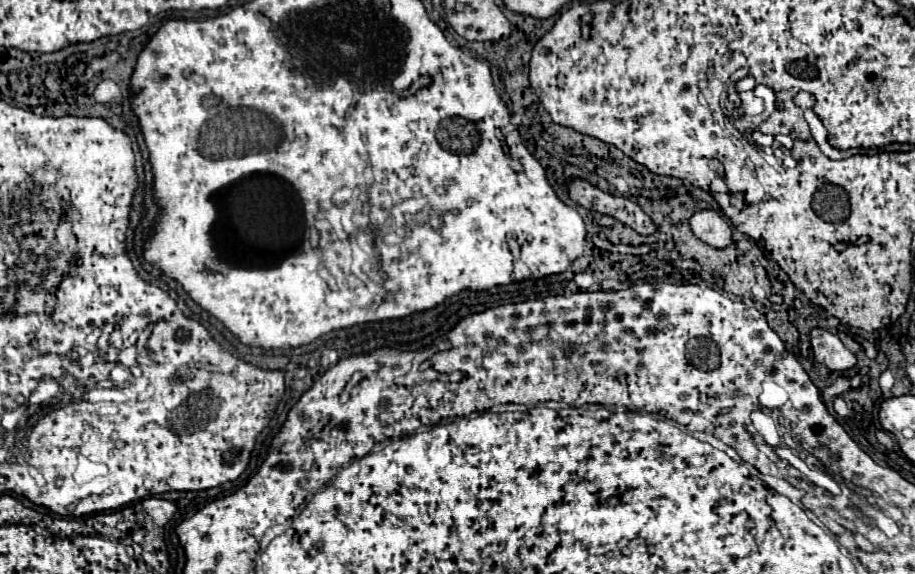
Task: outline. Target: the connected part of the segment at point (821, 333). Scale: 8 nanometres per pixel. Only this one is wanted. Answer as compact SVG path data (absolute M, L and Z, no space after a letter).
M813 328L813 332L811 332L811 346L813 346L815 360L825 364L829 370L843 372L843 370L855 366L855 356L829 330Z

